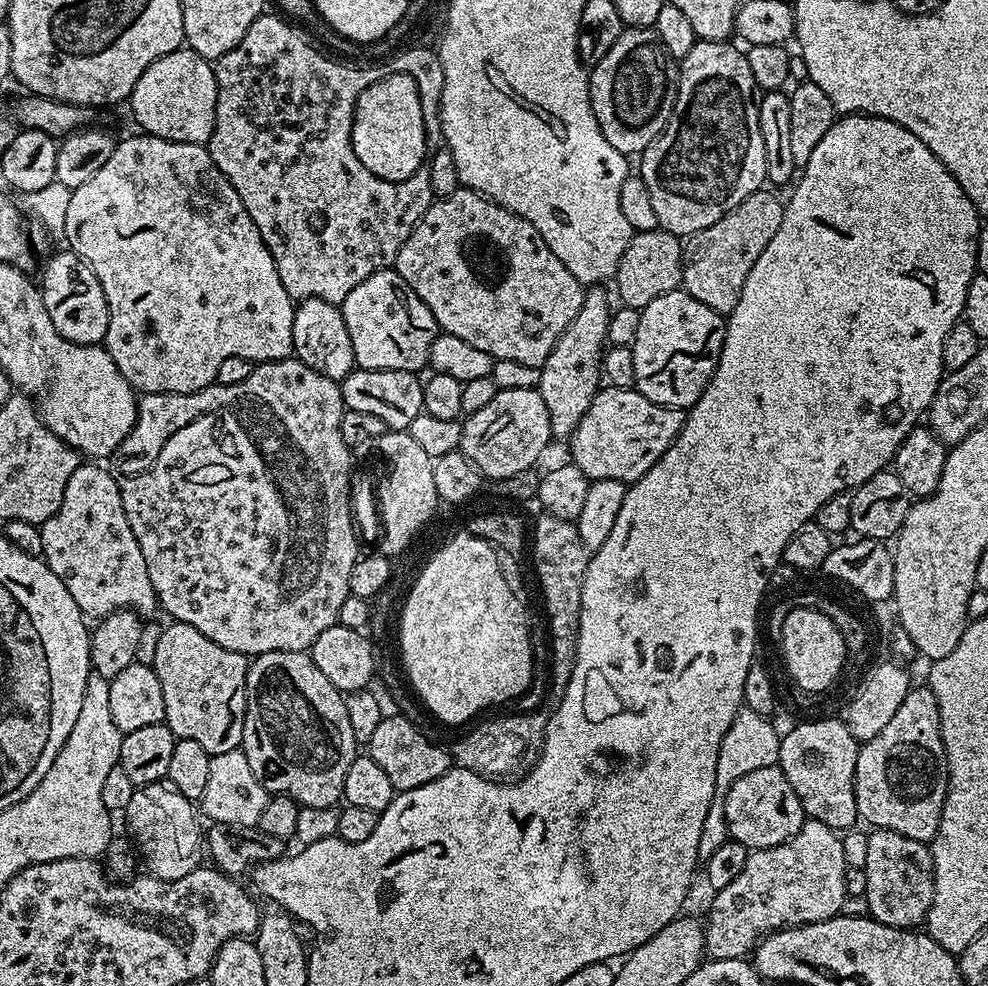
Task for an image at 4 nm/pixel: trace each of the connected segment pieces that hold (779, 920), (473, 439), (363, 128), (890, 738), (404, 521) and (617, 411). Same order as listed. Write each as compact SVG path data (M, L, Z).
M805 819L803 826L788 841L769 849L749 851L742 874L711 898L712 909L704 925L704 950L714 960L738 960L747 957L757 943L777 932L779 928L798 928L801 924L813 924L841 915L844 894L844 855L837 829L817 820Z
M531 388L530 390L498 390L494 394L494 398L487 406L482 406L482 410L474 410L474 414L470 414L462 423L462 438L460 439L459 452L474 465L481 474L481 477L490 478L489 481L495 482L498 480L505 480L510 478L510 474L519 474L521 470L527 468L536 468L538 462L536 459L543 454L548 448L548 443L553 443L554 437L550 430L550 414L546 410L546 402L542 402L542 394L536 389Z
M392 72L359 95L351 142L358 160L384 181L405 181L423 167L428 154L427 136L420 91L414 78L404 72Z
M927 686L909 687L902 706L898 706L894 718L887 726L874 734L874 738L860 744L860 753L854 774L854 798L858 806L858 817L872 828L894 830L906 834L906 838L931 842L942 822L942 810L948 800L948 755L940 733L938 698Z
M389 430L374 438L370 451L384 459L384 473L380 476L380 524L384 527L384 537L380 540L379 551L389 558L396 558L431 522L436 507L441 507L438 490L434 490L434 457L426 454L406 430Z
M601 387L594 402L590 402L590 410L582 414L582 422L572 431L571 463L576 464L589 481L614 478L630 486L666 454L682 430L685 415L685 409L650 402L650 398L635 388Z

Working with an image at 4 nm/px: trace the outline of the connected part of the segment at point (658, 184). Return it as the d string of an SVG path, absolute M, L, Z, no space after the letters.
M697 40L690 54L686 54L684 59L679 61L678 67L680 77L676 79L676 101L672 107L672 113L662 134L658 134L658 138L654 138L654 142L650 142L650 146L639 157L638 175L643 178L647 188L650 189L650 199L654 205L654 214L658 214L660 227L665 232L672 232L675 236L687 238L695 232L706 230L706 226L714 226L714 222L718 222L722 214L734 210L734 206L738 206L742 198L761 191L765 187L768 175L766 174L766 150L762 146L762 130L758 126L758 110L760 109L758 89L754 82L754 74L750 74L750 62L747 55L743 51L739 52L728 40Z

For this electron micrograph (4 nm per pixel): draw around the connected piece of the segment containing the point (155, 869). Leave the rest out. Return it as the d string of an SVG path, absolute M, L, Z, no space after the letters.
M166 778L137 787L122 820L126 822L129 837L149 875L166 882L177 881L200 866L202 828L200 832L195 815L193 803Z

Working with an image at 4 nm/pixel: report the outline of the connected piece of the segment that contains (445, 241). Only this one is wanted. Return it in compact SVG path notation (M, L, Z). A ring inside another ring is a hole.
M463 186L454 194L433 199L402 250L398 250L394 270L426 302L426 310L434 314L440 332L470 342L470 346L490 354L493 361L522 362L535 368L546 362L566 326L582 310L586 291L526 218Z

